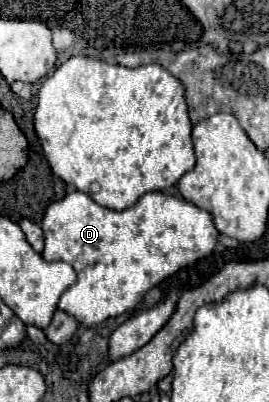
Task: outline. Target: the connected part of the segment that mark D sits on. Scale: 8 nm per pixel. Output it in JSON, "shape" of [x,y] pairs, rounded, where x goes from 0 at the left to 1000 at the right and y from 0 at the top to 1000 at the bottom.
{"shape":[[[309,478],[253,483],[167,522],[152,552],[167,622],[152,637],[175,652],[249,652],[286,677],[286,706],[227,736],[212,766],[271,786],[309,811],[361,811],[398,791],[428,791],[494,771],[569,711],[651,682],[665,667],[777,637],[814,587],[784,537],[762,522],[740,522],[725,507],[621,488],[606,478],[546,478],[509,498],[509,507],[457,527],[383,517]]]}

